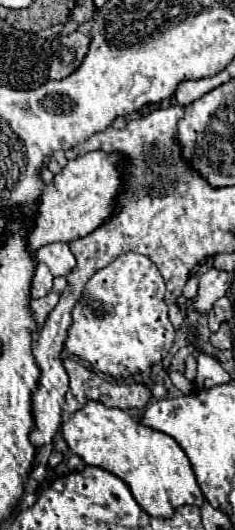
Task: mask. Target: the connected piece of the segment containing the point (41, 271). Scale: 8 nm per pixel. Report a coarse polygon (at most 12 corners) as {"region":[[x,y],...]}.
{"region":[[38,263],[30,297],[44,297],[52,289],[52,273]]}

